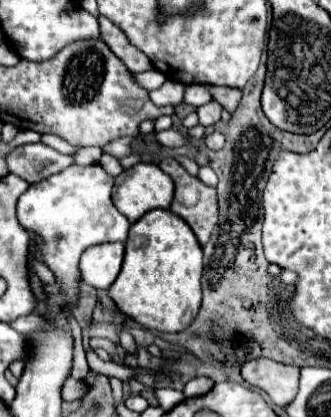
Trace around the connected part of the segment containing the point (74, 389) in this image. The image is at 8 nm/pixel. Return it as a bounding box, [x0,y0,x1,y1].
[62,379,88,401]

